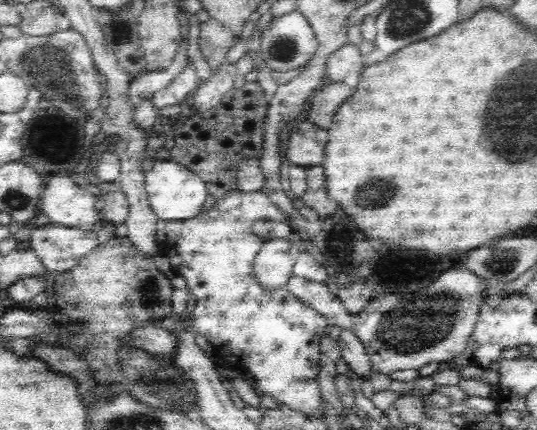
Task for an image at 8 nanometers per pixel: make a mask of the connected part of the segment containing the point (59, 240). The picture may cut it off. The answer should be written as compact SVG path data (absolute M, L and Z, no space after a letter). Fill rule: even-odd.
M55 224L31 230L31 248L46 271L54 276L72 269L78 260L90 253L94 247L115 237L111 227L100 234Z

